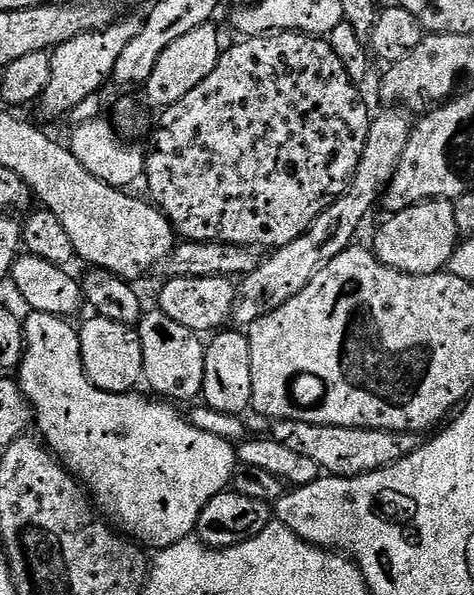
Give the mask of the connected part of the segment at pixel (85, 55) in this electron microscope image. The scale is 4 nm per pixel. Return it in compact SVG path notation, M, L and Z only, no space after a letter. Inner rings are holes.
M119 17L115 25L105 26L103 30L89 30L86 34L76 36L76 40L68 40L68 44L60 44L50 54L52 64L51 79L40 99L40 106L43 106L50 114L69 115L88 96L98 94L101 86L111 81L116 60L120 60L120 55L124 53L124 48L140 32L143 19Z

